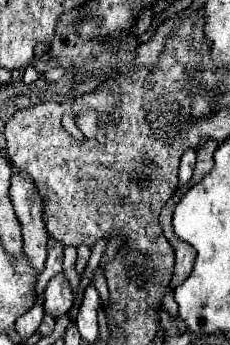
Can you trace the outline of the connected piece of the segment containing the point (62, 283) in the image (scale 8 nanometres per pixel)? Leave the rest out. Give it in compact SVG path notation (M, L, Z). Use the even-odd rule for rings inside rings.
M57 274L49 280L45 288L45 314L51 314L53 318L59 318L67 314L73 306L73 292L69 286L69 280L65 274Z

